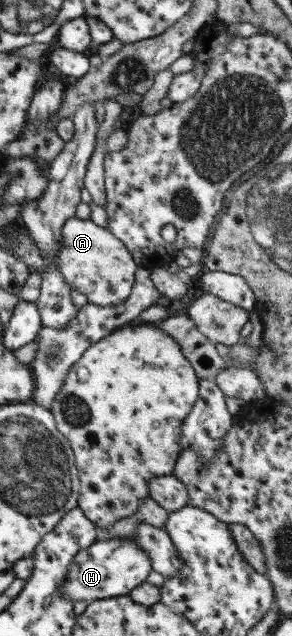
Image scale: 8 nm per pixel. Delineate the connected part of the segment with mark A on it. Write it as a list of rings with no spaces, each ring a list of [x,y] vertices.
[[[75,216],[67,218],[61,226],[59,249],[53,258],[53,264],[71,290],[79,290],[86,296],[88,303],[104,307],[118,304],[129,295],[133,285],[133,274],[138,267],[126,247],[113,234],[110,234],[108,229],[97,226],[89,218],[82,220]]]

